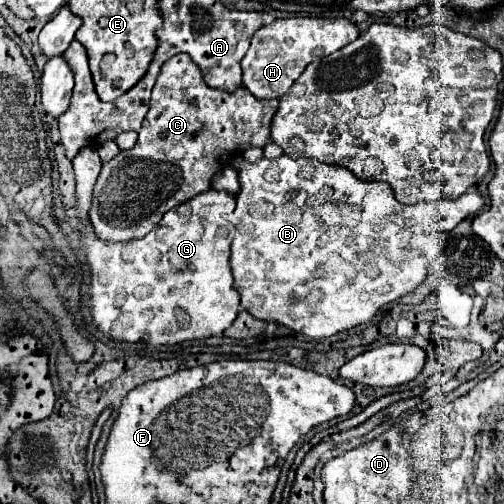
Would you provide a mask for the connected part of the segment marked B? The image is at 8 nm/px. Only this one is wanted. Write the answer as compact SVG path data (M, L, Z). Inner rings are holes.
M281 156L275 160L261 158L255 164L243 162L237 168L237 172L239 172L239 180L241 180L241 192L237 196L237 208L231 214L231 222L235 224L235 238L231 242L231 260L229 262L231 262L235 290L241 296L241 308L257 320L271 320L271 322L283 324L283 326L287 326L295 332L301 332L305 336L311 336L311 338L333 336L339 330L349 330L353 326L369 322L383 304L395 302L397 298L415 290L427 274L427 266L433 260L431 256L439 254L441 238L437 232L433 232L429 228L429 224L433 222L433 216L435 216L435 206L429 202L403 206L401 202L397 202L393 190L383 182L361 182L349 170L345 170L341 166L323 164L313 158L295 158L293 160L289 156Z

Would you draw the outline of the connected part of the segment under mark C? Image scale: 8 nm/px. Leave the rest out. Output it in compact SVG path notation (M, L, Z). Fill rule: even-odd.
M177 54L169 58L161 66L159 78L153 86L149 112L139 130L137 144L131 150L121 150L101 168L93 192L93 206L89 212L97 236L103 240L125 242L149 234L161 222L167 210L209 190L213 176L221 172L221 168L231 166L231 162L241 156L241 152L251 146L263 148L267 144L269 124L277 104L279 100L257 100L245 86L239 86L235 92L209 88L191 56Z

